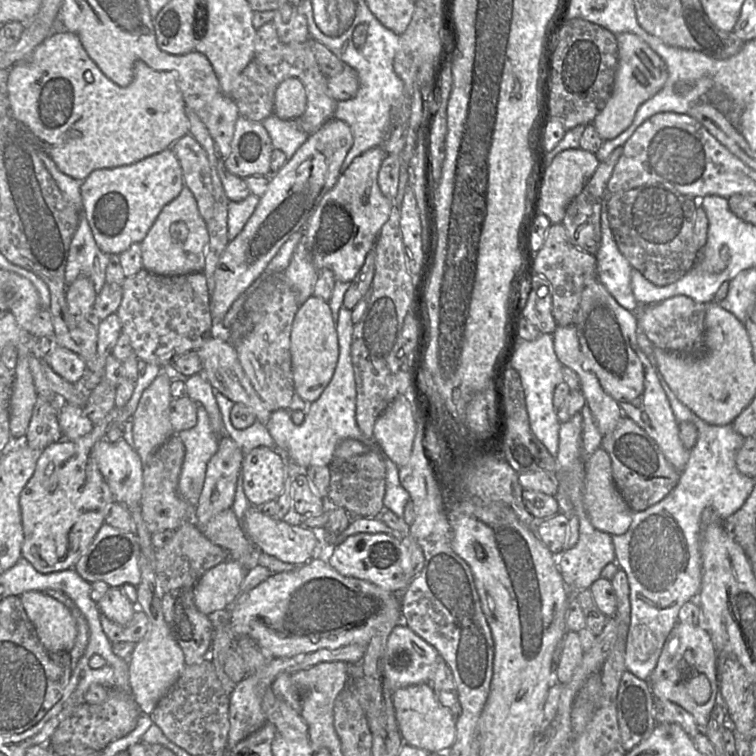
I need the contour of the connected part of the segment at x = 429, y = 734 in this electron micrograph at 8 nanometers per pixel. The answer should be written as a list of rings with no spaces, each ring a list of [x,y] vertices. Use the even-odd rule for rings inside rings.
[[[429,683],[400,688],[393,692],[392,701],[404,744],[427,750],[430,753],[452,747],[456,739],[457,718],[437,702]]]

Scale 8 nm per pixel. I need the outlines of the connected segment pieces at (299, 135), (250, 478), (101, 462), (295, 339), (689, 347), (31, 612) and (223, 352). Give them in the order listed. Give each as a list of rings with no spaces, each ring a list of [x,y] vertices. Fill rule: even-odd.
[[[274,113],[261,123],[271,138],[273,148],[283,151],[287,159],[295,154],[309,136],[298,127],[295,120],[281,120]]]
[[[259,446],[243,457],[241,473],[247,499],[256,507],[275,500],[283,491],[287,458],[276,448]]]
[[[104,438],[95,444],[93,458],[108,484],[115,502],[125,505],[130,512],[140,507],[143,490],[143,463],[135,449],[130,447],[124,438],[120,438],[116,442],[110,442]]]
[[[312,295],[298,308],[292,323],[290,352],[294,390],[304,401],[312,403],[331,381],[339,356],[338,337],[327,301]]]
[[[677,295],[654,305],[639,307],[636,312],[638,328],[655,347],[679,354],[698,354],[704,335],[706,305]]]
[[[28,591],[19,597],[43,646],[52,652],[70,652],[77,636],[71,611],[55,598],[39,591]]]
[[[218,333],[210,337],[203,346],[197,349],[197,353],[203,364],[202,374],[213,389],[222,393],[234,404],[241,404],[248,408],[255,415],[257,421],[266,425],[272,412],[267,409],[262,399],[254,390],[239,362],[235,348]]]

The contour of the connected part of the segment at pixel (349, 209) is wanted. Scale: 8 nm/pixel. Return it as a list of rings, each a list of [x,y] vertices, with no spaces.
[[[376,146],[354,158],[334,187],[322,197],[302,229],[314,267],[317,271],[330,269],[336,281],[353,281],[393,208],[393,200],[384,196],[378,185],[378,173],[385,156],[385,150]]]

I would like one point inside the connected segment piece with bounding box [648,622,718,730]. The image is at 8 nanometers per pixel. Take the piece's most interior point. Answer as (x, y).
(688, 649)

